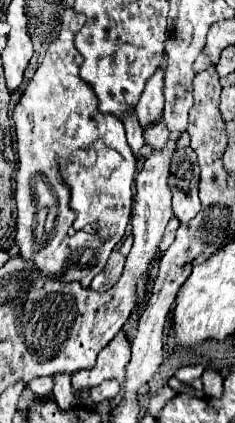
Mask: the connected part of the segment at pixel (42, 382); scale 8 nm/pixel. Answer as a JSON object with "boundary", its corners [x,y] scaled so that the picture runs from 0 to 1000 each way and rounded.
{"boundary":[[[162,889],[162,894],[136,894],[119,903],[119,917],[153,931],[153,936],[196,936],[204,927],[221,927],[221,894],[213,889]]]}

